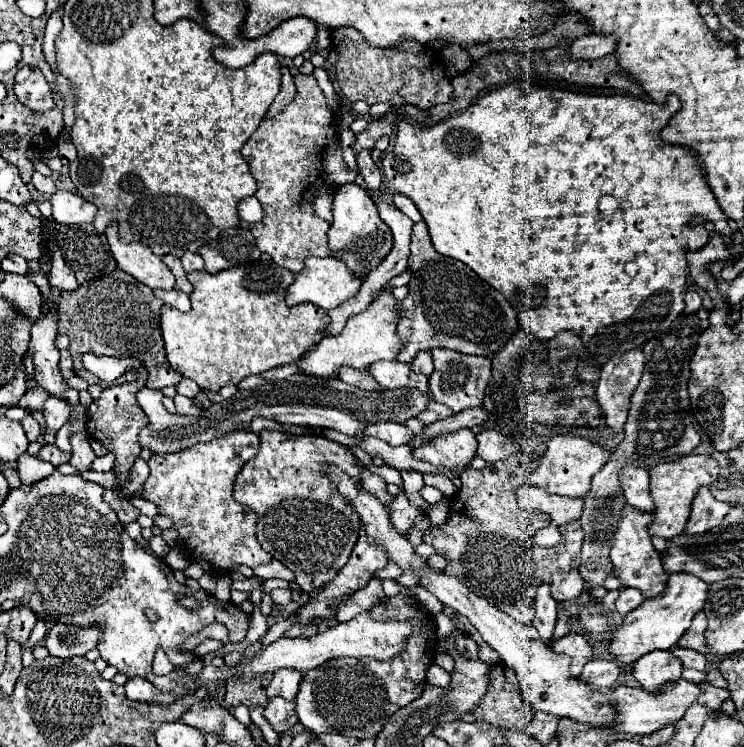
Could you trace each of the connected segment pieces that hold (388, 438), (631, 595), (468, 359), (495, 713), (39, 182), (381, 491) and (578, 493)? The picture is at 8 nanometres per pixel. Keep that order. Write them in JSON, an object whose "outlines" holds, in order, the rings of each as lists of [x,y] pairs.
{"outlines":[[[[391,421],[389,423],[375,423],[375,425],[367,427],[367,433],[371,437],[377,437],[377,439],[389,443],[389,445],[405,445],[415,437],[415,433],[409,431],[405,425],[391,423]]],[[[623,587],[623,589],[619,591],[619,597],[617,597],[617,601],[615,601],[615,607],[617,607],[617,611],[625,617],[625,615],[631,613],[635,607],[639,607],[643,601],[645,601],[645,597],[643,597],[641,591]]],[[[441,347],[431,349],[431,355],[433,355],[434,371],[429,377],[429,389],[434,401],[451,407],[455,413],[483,403],[485,387],[491,379],[491,361],[487,357],[465,355]]],[[[497,663],[493,667],[489,693],[483,697],[473,715],[497,727],[525,731],[533,709],[525,701],[521,703],[521,689],[515,671],[507,669],[503,663]]],[[[35,171],[33,173],[33,185],[35,185],[35,189],[39,191],[39,193],[45,193],[45,195],[53,195],[55,191],[57,191],[57,187],[55,187],[55,181],[51,179],[51,177],[45,177],[45,175],[41,175],[39,171]]],[[[358,462],[358,467],[360,469],[361,478],[360,483],[367,489],[367,491],[373,491],[375,493],[375,497],[379,497],[381,499],[381,503],[389,503],[391,501],[391,495],[387,493],[387,483],[379,477],[379,475],[375,475],[367,470],[366,467],[361,462]]],[[[555,435],[547,441],[547,449],[537,465],[537,469],[529,475],[529,483],[547,489],[555,495],[565,497],[583,497],[591,487],[591,477],[607,463],[609,451],[603,449],[597,443],[591,443],[585,437],[573,437],[573,435]]]]}

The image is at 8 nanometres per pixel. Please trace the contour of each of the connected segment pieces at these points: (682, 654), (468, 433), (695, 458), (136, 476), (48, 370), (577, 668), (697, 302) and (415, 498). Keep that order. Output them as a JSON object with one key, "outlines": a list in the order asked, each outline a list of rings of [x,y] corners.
{"outlines":[[[[675,647],[673,649],[675,657],[681,659],[683,667],[685,669],[697,669],[697,671],[705,671],[705,665],[707,665],[707,659],[705,655],[697,653],[697,651],[691,651],[691,649],[681,649],[681,647]]],[[[471,429],[437,435],[413,451],[415,459],[429,461],[435,467],[467,467],[477,451],[477,437]]],[[[685,455],[675,461],[659,463],[657,467],[649,471],[649,475],[651,475],[651,499],[655,503],[649,533],[663,537],[663,539],[671,539],[685,529],[689,511],[691,511],[691,499],[695,497],[695,491],[701,485],[709,485],[719,477],[719,465],[709,455]]],[[[137,457],[137,459],[135,459],[135,465],[133,465],[133,469],[131,469],[131,481],[129,481],[125,487],[117,489],[119,497],[129,497],[129,495],[133,495],[133,493],[139,493],[139,491],[143,489],[143,483],[145,483],[147,475],[149,475],[147,461],[143,461],[141,457]]],[[[43,307],[41,317],[35,321],[31,329],[31,343],[29,343],[29,351],[33,351],[33,361],[35,361],[35,381],[37,387],[43,387],[49,395],[65,399],[63,393],[67,391],[67,383],[59,369],[59,349],[55,347],[55,335],[57,335],[57,313],[47,313]]],[[[567,633],[565,637],[557,639],[551,647],[555,653],[563,653],[563,655],[571,657],[571,675],[575,675],[575,677],[579,677],[585,663],[593,659],[591,643],[579,633]]],[[[689,287],[689,291],[685,293],[685,311],[683,313],[697,313],[701,309],[701,295]]],[[[411,471],[411,473],[401,473],[401,477],[403,477],[403,489],[405,489],[405,495],[409,497],[409,501],[411,501],[413,505],[421,507],[423,511],[429,511],[429,503],[425,503],[425,501],[421,499],[421,495],[419,495],[419,489],[425,485],[425,483],[423,483],[423,475]]]]}

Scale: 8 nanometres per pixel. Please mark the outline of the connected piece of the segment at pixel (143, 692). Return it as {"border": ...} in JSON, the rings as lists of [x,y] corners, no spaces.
{"border":[[[131,677],[125,685],[125,693],[131,701],[149,701],[151,703],[151,683],[147,683],[147,679]]]}

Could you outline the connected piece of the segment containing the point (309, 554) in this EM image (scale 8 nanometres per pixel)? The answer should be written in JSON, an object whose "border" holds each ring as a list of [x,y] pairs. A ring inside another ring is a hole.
{"border":[[[263,429],[259,437],[259,453],[237,473],[235,499],[257,511],[259,543],[267,551],[273,551],[273,559],[295,573],[297,585],[305,593],[311,593],[337,575],[357,543],[361,529],[359,515],[323,473],[323,463],[331,463],[359,479],[355,455],[321,435],[295,437]]]}

